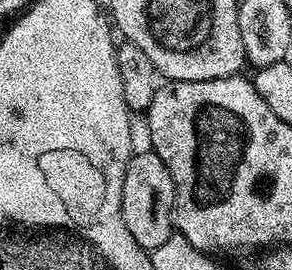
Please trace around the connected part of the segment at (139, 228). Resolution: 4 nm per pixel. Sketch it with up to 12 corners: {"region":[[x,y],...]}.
{"region":[[152,150],[135,151],[124,226],[152,253],[174,227],[174,183]]}

